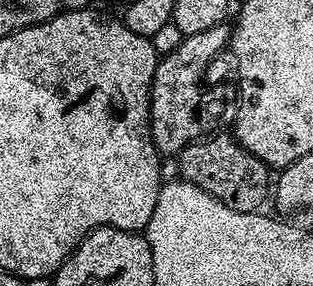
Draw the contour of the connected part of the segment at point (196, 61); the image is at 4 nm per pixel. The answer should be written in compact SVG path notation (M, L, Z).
M225 24L205 28L205 32L186 35L173 52L160 57L151 85L151 135L160 155L177 156L190 142L196 141L203 73L209 63L226 49L231 36L232 29Z

